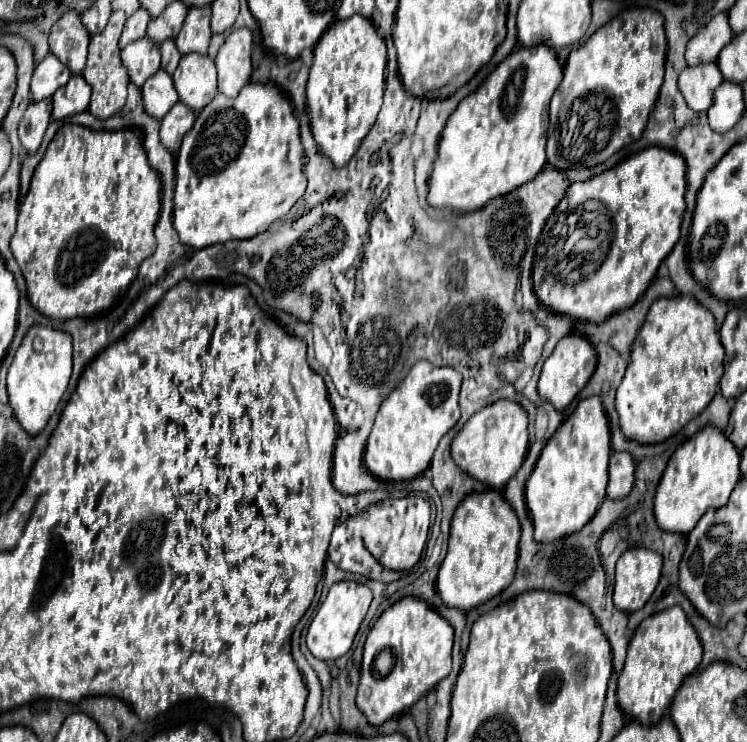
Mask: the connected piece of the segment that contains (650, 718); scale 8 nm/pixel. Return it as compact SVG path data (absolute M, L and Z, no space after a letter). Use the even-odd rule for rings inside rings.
M675 605L665 611L653 613L637 627L627 649L627 659L619 677L617 691L621 711L625 711L625 715L643 725L657 723L667 711L669 703L673 701L673 695L681 685L681 679L697 671L701 663L701 653L703 647L697 637L697 631L689 623L681 607Z

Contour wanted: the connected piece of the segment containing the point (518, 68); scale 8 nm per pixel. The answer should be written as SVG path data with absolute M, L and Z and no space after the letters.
M547 45L517 49L501 61L447 119L439 141L439 155L429 177L429 205L469 213L533 181L547 163L545 131L549 125L549 101L561 77L563 65Z

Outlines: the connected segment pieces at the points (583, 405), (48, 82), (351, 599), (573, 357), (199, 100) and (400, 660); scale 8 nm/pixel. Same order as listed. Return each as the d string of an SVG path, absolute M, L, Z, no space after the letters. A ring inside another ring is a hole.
M601 399L579 401L577 409L563 421L543 447L535 469L525 485L525 503L535 525L535 539L553 541L579 531L597 513L607 497L607 463L611 455L609 421Z
M47 55L41 63L37 63L33 79L31 79L31 93L33 101L41 101L51 97L59 87L63 87L71 77L69 67L61 63L55 55Z
M355 581L335 583L329 589L319 613L315 615L315 619L309 625L309 631L307 631L309 651L321 661L335 661L335 659L343 657L351 649L351 643L355 639L355 633L357 633L361 621L367 615L371 599L373 599L371 591L361 583L355 583Z
M577 333L565 335L553 349L551 357L543 363L543 371L541 371L539 385L537 385L539 395L543 399L547 399L555 409L563 411L573 401L573 397L585 387L585 383L589 381L589 377L595 371L595 365L597 365L597 353L595 353L591 341Z
M187 53L181 57L173 81L179 93L179 101L193 111L201 111L217 93L215 61L207 55Z
M403 597L393 603L381 617L375 621L363 653L361 667L361 683L357 691L357 707L367 715L371 725L381 725L385 719L397 717L405 713L421 695L433 689L441 679L445 679L451 671L451 649L453 649L453 627L447 619L443 619L429 603L417 597Z

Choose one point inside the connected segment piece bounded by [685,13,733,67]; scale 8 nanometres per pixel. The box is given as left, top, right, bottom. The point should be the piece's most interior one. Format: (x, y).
(707, 44)

